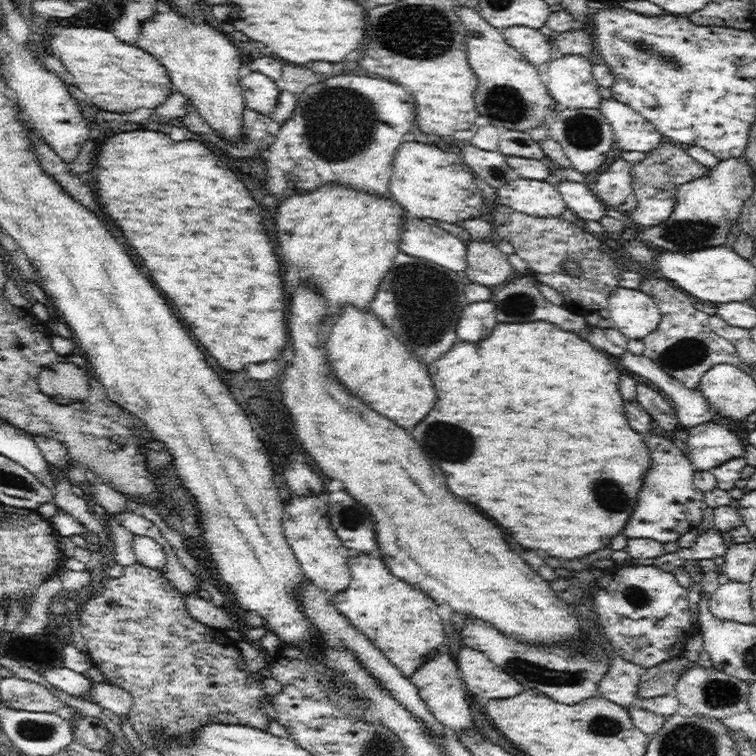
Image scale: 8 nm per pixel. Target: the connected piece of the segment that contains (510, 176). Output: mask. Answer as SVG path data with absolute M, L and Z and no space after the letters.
M463 144L460 156L464 165L490 186L499 189L521 176L506 161L506 155L498 151L482 150L474 144Z

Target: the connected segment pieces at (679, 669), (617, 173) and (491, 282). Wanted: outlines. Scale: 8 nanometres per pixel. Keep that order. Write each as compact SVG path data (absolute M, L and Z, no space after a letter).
M675 657L669 661L661 662L652 668L644 669L638 684L638 698L652 698L671 694L674 684L688 668L688 658Z
M624 158L614 161L604 172L598 172L591 178L595 195L609 208L629 214L637 200L632 189L632 168Z
M496 236L488 242L476 240L467 243L467 267L465 272L471 283L480 286L496 286L510 278L514 269L508 261L508 255L497 247Z

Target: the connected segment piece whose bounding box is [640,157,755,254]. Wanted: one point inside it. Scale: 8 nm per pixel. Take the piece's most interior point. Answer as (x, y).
(706, 209)

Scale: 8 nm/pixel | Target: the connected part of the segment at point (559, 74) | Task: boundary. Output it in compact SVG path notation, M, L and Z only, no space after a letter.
M563 55L550 60L546 86L561 108L598 109L603 98L592 66L589 56L585 55Z

